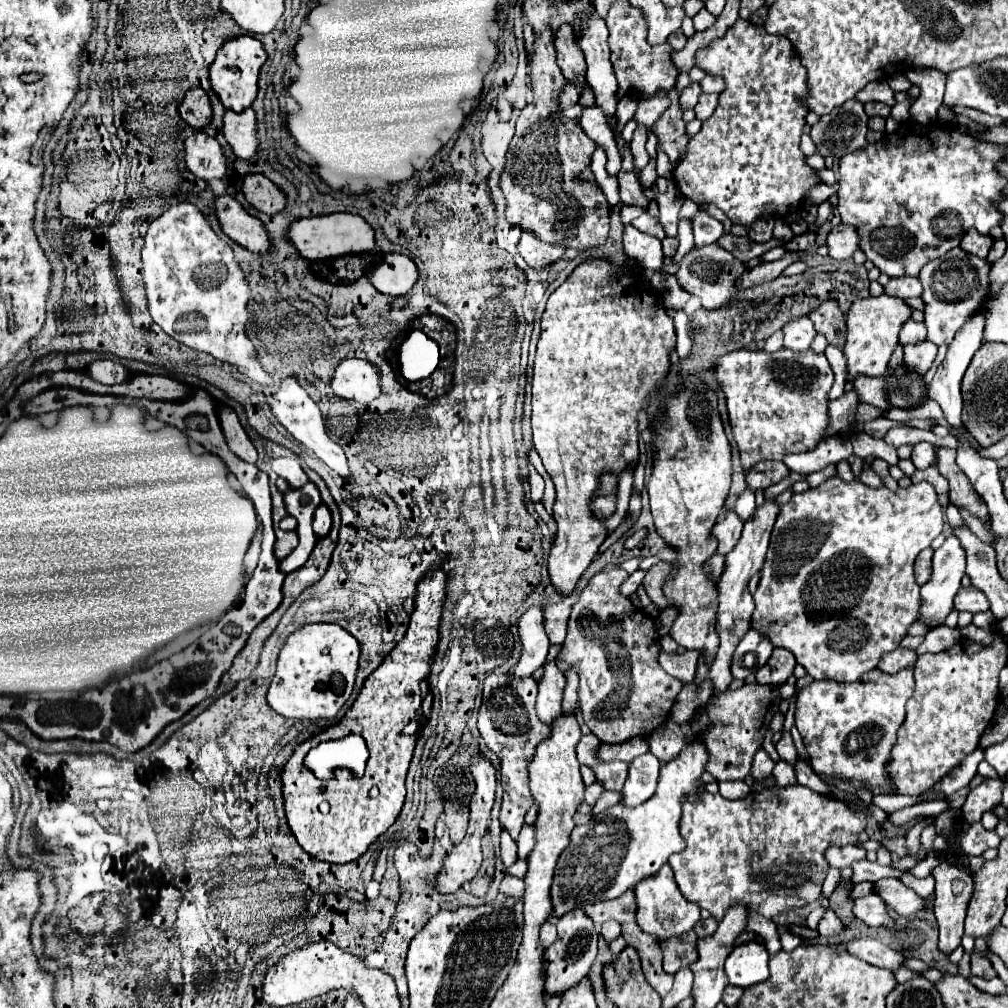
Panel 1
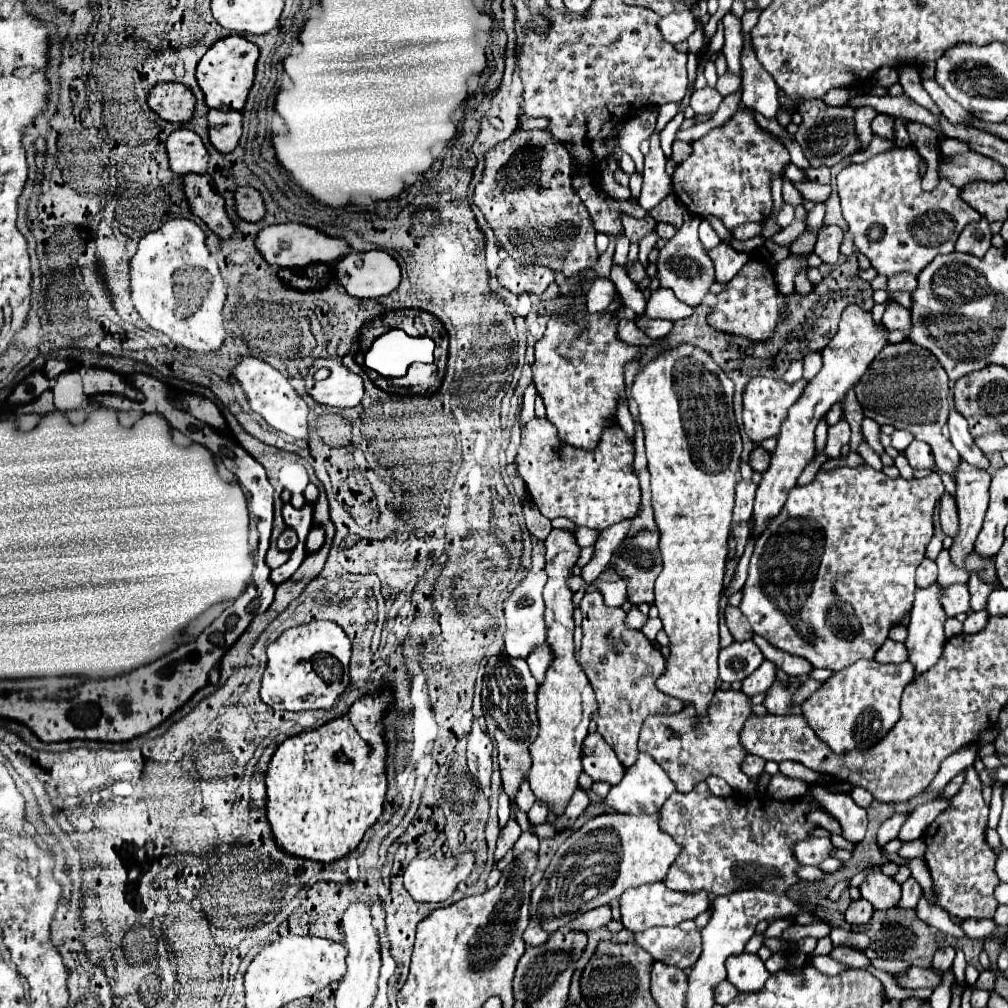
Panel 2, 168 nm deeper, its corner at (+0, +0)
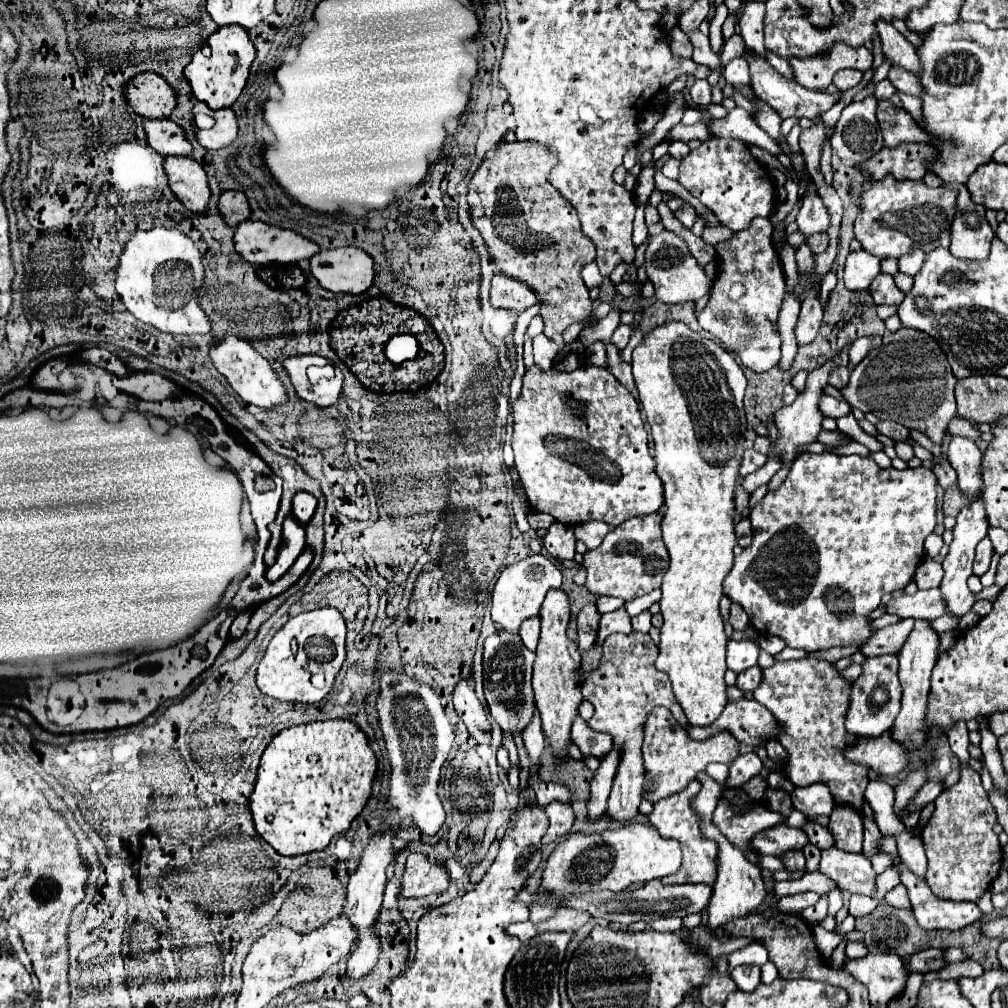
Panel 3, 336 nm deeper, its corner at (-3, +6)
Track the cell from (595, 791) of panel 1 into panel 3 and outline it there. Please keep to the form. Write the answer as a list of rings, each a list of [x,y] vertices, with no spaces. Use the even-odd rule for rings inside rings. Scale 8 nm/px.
[[[553,801],[545,807],[545,815],[549,819],[549,829],[543,835],[543,843],[553,843],[559,837],[567,835],[571,831],[571,825],[575,821],[575,813],[571,809],[571,805],[563,803],[563,801]]]

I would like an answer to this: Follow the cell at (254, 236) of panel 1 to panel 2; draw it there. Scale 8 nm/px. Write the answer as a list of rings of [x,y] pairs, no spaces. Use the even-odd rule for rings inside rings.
[[[186,173],[182,175],[182,185],[192,213],[200,217],[218,237],[230,237],[234,233],[234,227],[226,215],[224,199],[214,189],[212,181],[208,181],[206,175]]]

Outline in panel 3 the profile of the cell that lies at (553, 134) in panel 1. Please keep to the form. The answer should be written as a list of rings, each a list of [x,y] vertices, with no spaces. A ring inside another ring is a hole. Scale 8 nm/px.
[[[503,143],[491,153],[491,157],[481,163],[467,191],[473,225],[481,231],[497,265],[497,271],[527,281],[529,287],[539,293],[539,301],[543,303],[539,315],[545,321],[543,333],[547,337],[553,337],[555,333],[565,331],[571,323],[583,321],[591,315],[591,297],[581,279],[581,269],[587,263],[595,261],[597,255],[593,241],[583,235],[577,209],[549,181],[549,173],[553,171],[553,167],[557,167],[557,163],[557,153],[539,143]]]

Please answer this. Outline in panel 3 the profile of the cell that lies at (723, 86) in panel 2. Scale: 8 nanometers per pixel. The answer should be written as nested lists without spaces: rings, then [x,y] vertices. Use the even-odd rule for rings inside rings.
[[[737,57],[733,61],[727,63],[725,67],[725,81],[729,85],[743,85],[743,87],[751,87],[751,79],[749,79],[749,63],[743,57]]]

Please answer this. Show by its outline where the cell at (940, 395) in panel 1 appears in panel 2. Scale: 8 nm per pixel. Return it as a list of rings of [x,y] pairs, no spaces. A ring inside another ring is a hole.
[[[952,407],[952,411],[950,411],[948,427],[950,427],[950,441],[952,441],[952,445],[956,447],[956,451],[960,453],[960,457],[962,457],[964,461],[968,461],[970,465],[974,465],[974,467],[988,469],[988,459],[986,459],[986,455],[974,445],[974,439],[972,439],[972,435],[968,433],[968,423],[966,423],[966,419],[964,419],[960,413],[956,413],[954,407]]]

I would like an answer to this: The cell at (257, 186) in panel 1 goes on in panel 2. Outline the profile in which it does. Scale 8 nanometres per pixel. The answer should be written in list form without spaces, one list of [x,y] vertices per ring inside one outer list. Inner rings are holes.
[[[238,187],[236,195],[236,213],[240,219],[248,221],[248,223],[256,223],[264,217],[266,209],[264,209],[264,201],[260,197],[260,193],[252,187]]]

